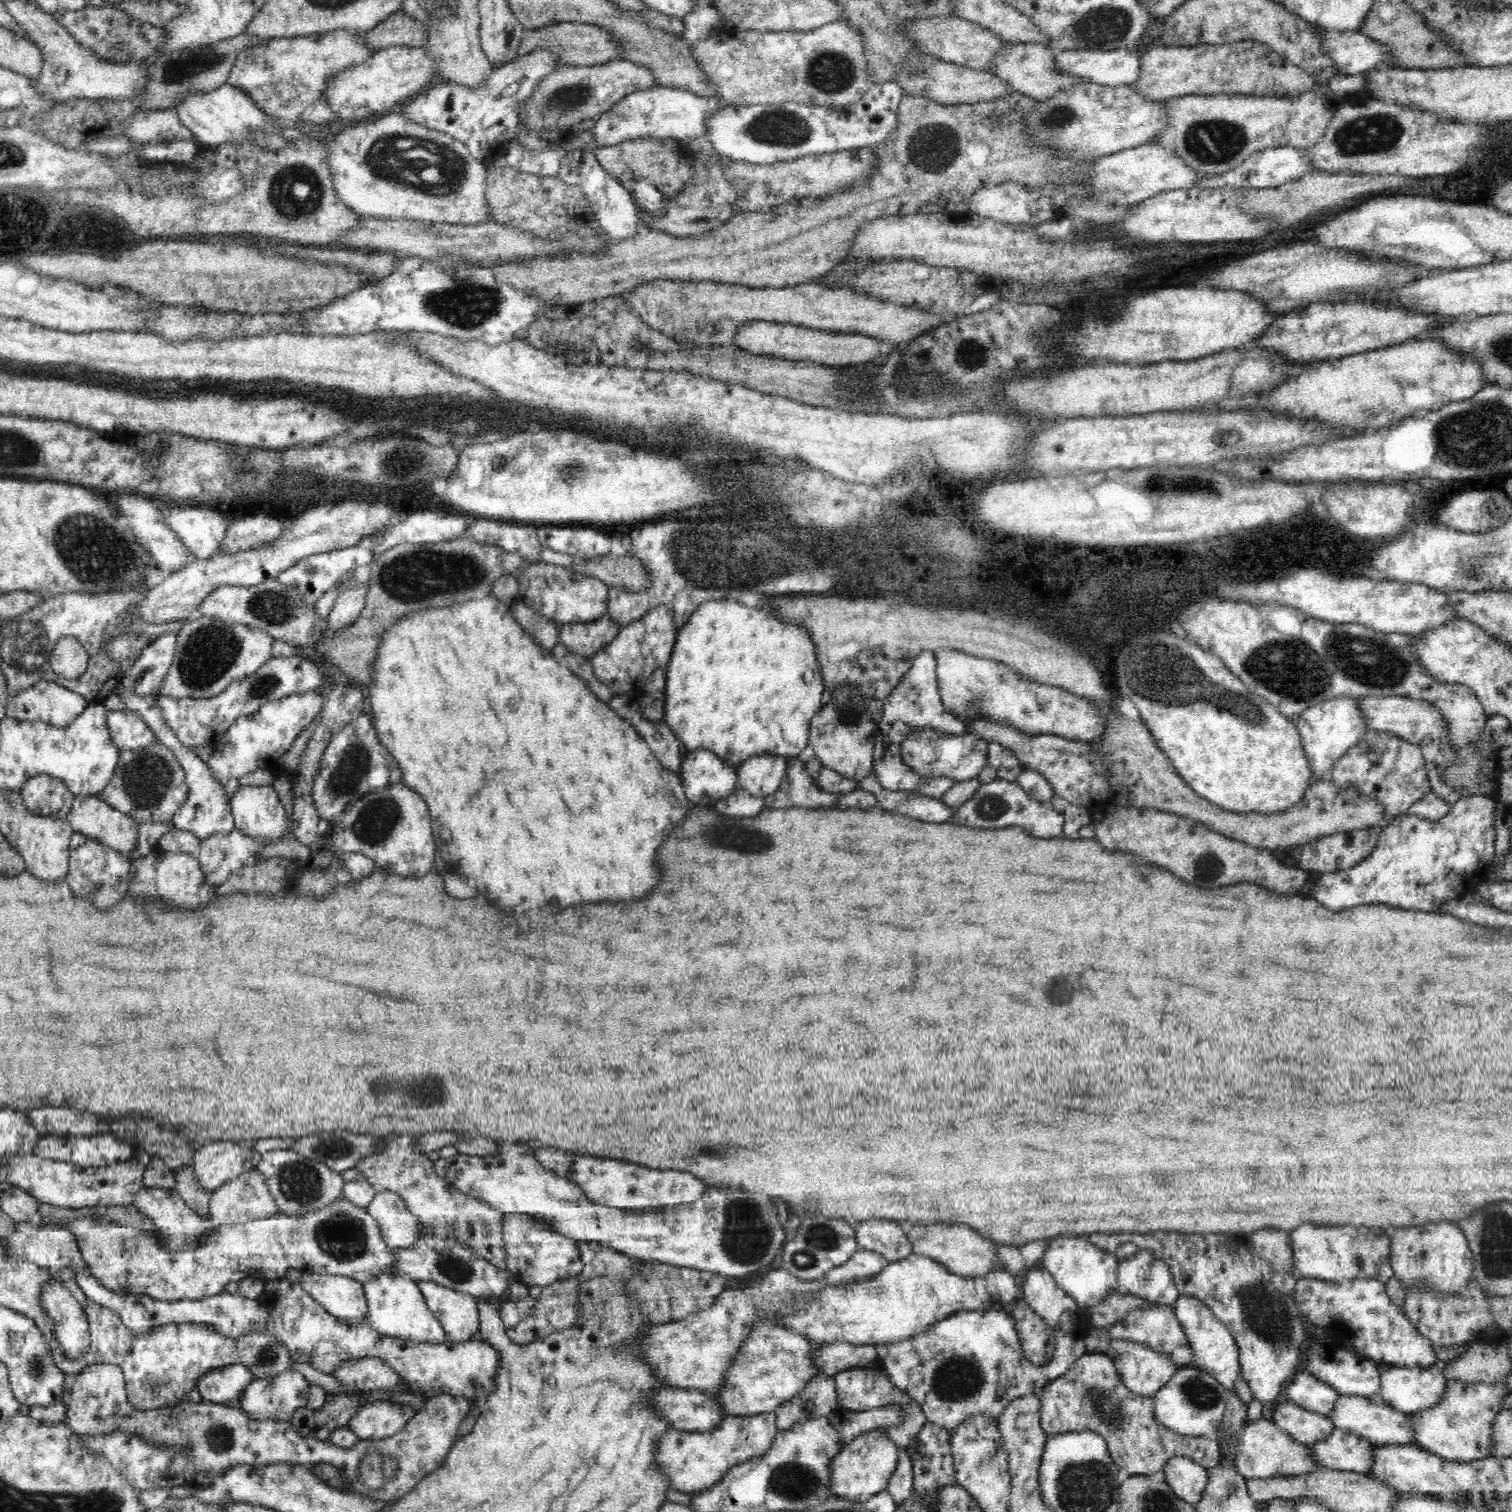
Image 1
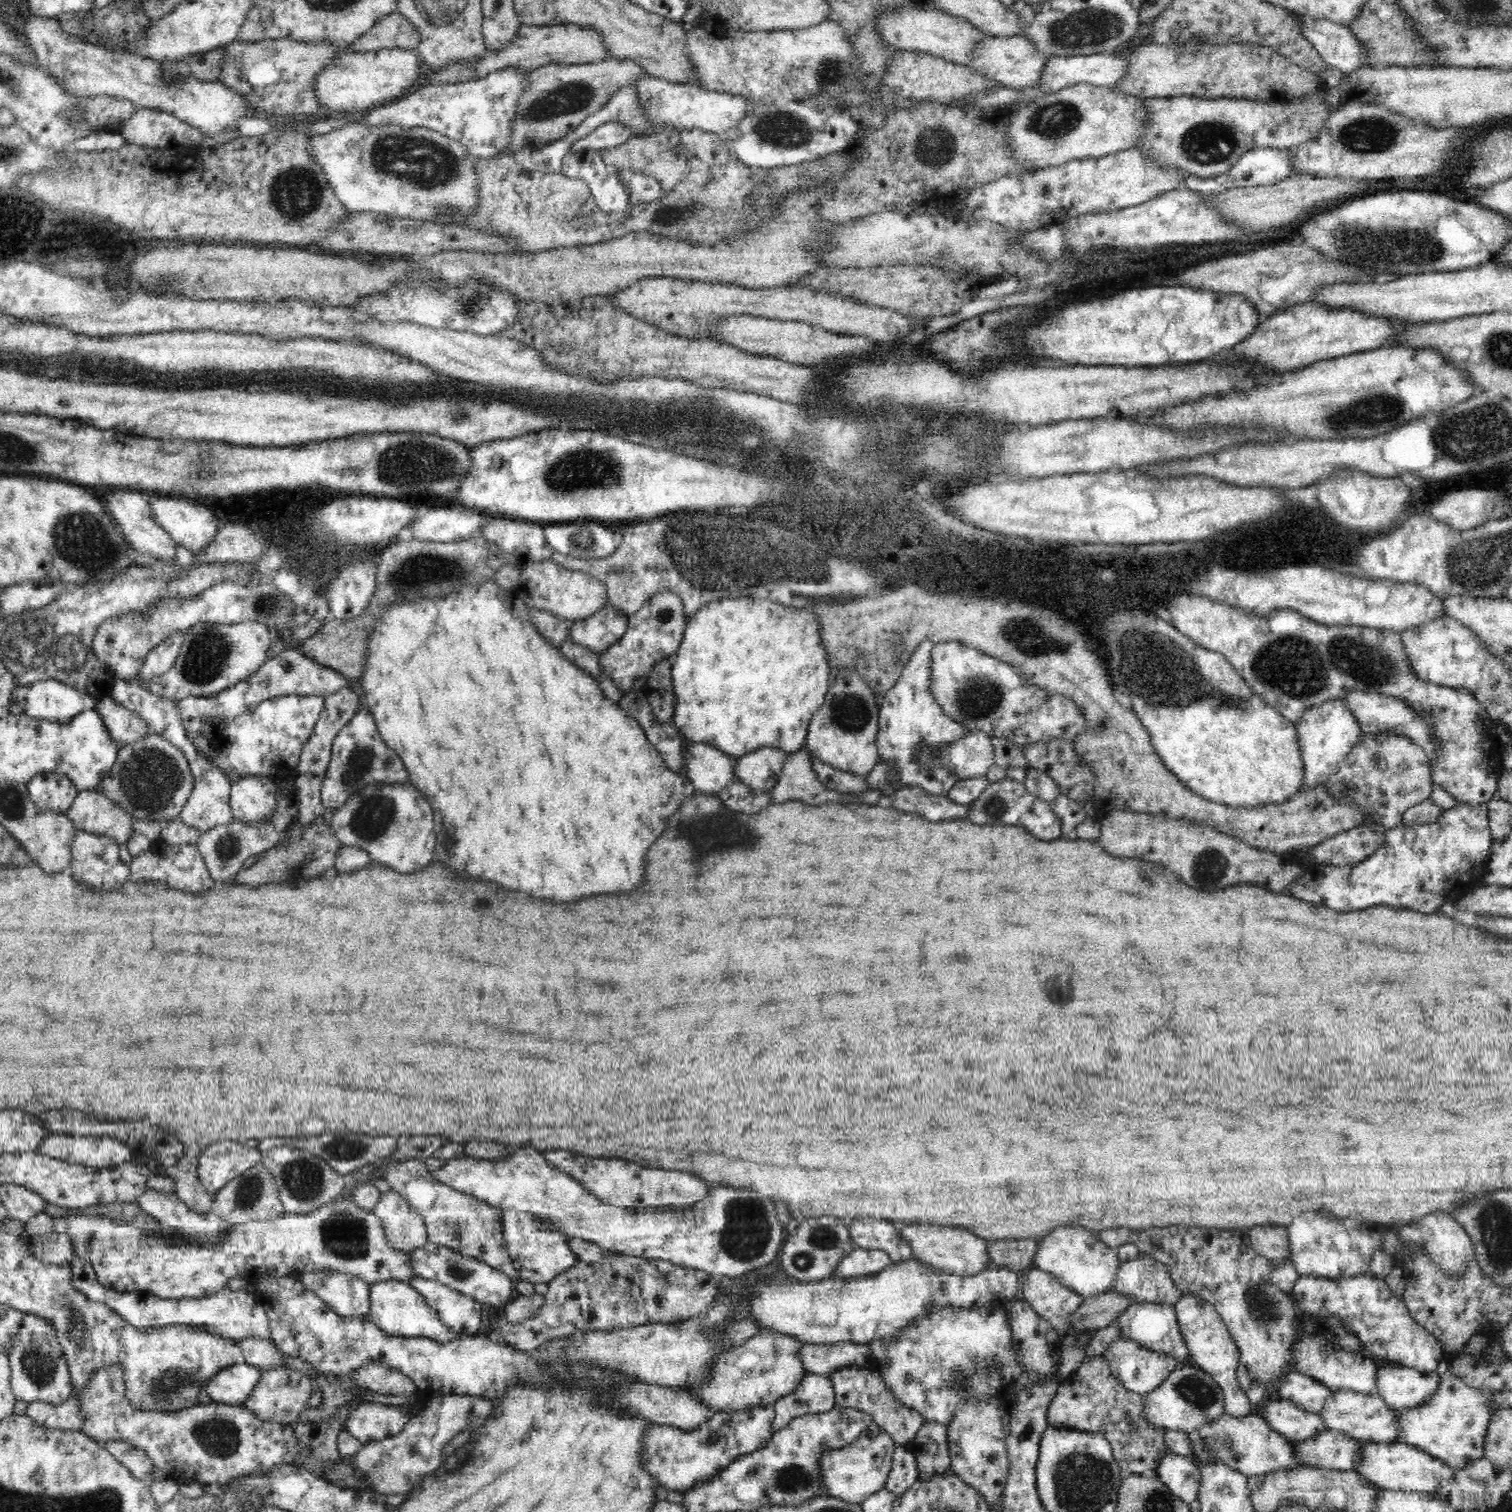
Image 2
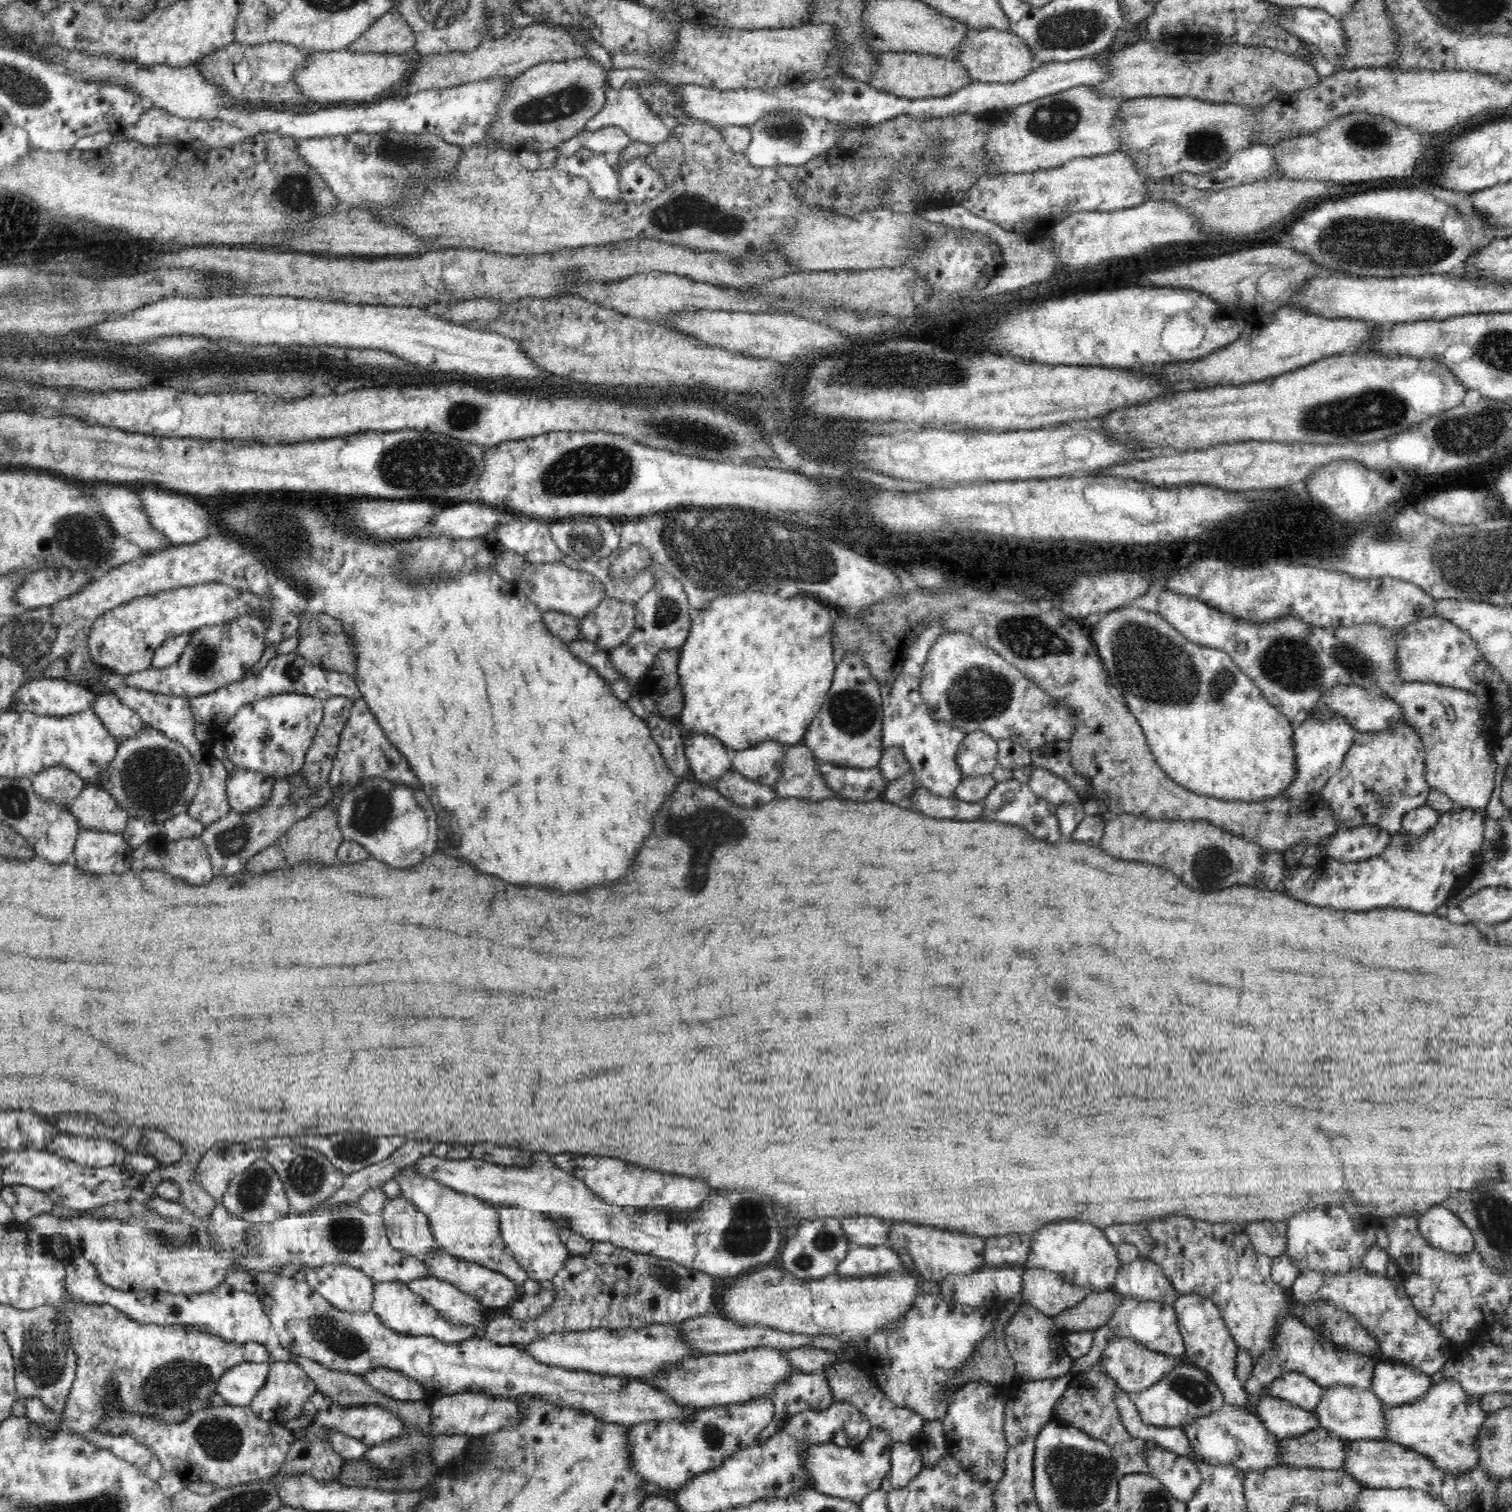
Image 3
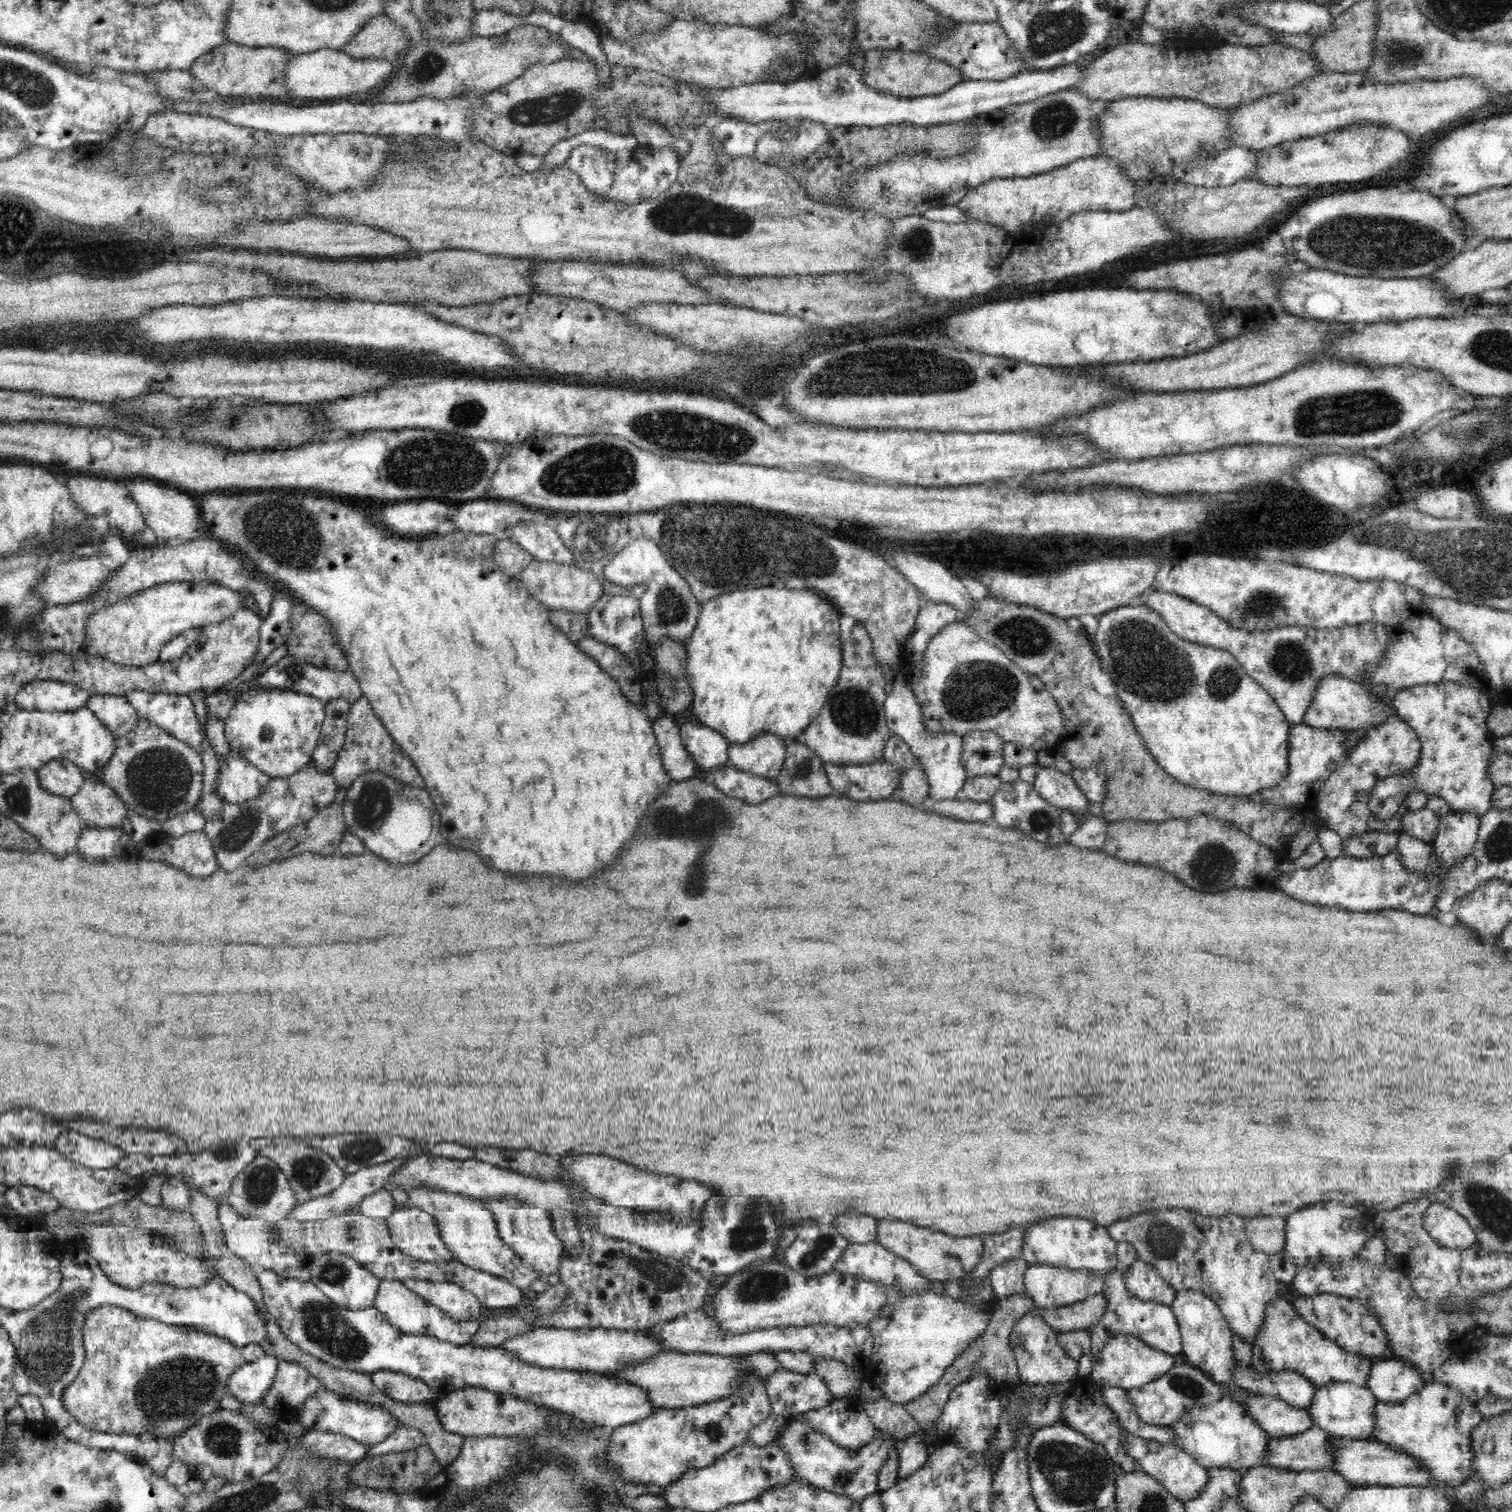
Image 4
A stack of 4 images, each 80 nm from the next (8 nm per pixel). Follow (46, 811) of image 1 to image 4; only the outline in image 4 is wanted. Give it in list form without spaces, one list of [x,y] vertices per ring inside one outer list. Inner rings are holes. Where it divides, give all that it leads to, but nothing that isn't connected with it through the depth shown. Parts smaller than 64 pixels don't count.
[[[55,760],[37,770],[40,787],[48,793],[69,801],[80,790],[87,777],[82,769],[70,761]]]

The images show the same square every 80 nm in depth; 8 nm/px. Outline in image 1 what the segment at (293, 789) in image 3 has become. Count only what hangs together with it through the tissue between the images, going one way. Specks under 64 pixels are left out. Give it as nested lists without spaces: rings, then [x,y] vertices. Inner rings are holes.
[[[236,829],[229,835],[214,835],[208,838],[207,841],[201,841],[197,857],[200,869],[204,873],[204,881],[210,887],[224,884],[240,867],[249,864],[251,857],[256,856],[263,847],[262,841],[256,841],[256,839],[248,837],[248,835],[242,835]]]

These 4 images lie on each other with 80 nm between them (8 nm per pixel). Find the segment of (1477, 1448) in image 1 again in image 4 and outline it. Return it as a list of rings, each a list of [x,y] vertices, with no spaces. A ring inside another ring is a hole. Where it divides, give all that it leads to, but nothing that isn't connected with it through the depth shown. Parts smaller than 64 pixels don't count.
[[[1436,1380],[1426,1382],[1416,1394],[1401,1403],[1378,1401],[1376,1418],[1372,1439],[1419,1458],[1429,1468],[1437,1484],[1460,1488],[1460,1484],[1470,1476],[1475,1457],[1471,1434],[1484,1418],[1476,1402],[1459,1390]]]

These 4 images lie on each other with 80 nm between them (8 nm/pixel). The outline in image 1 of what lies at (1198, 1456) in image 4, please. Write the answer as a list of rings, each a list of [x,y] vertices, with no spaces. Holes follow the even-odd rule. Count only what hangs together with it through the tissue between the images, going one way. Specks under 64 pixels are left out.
[[[1264,1419],[1249,1422],[1241,1430],[1235,1458],[1235,1469],[1247,1479],[1268,1480],[1274,1477],[1299,1477],[1322,1470],[1321,1464],[1311,1455],[1311,1447],[1299,1444],[1280,1430],[1274,1421]]]

